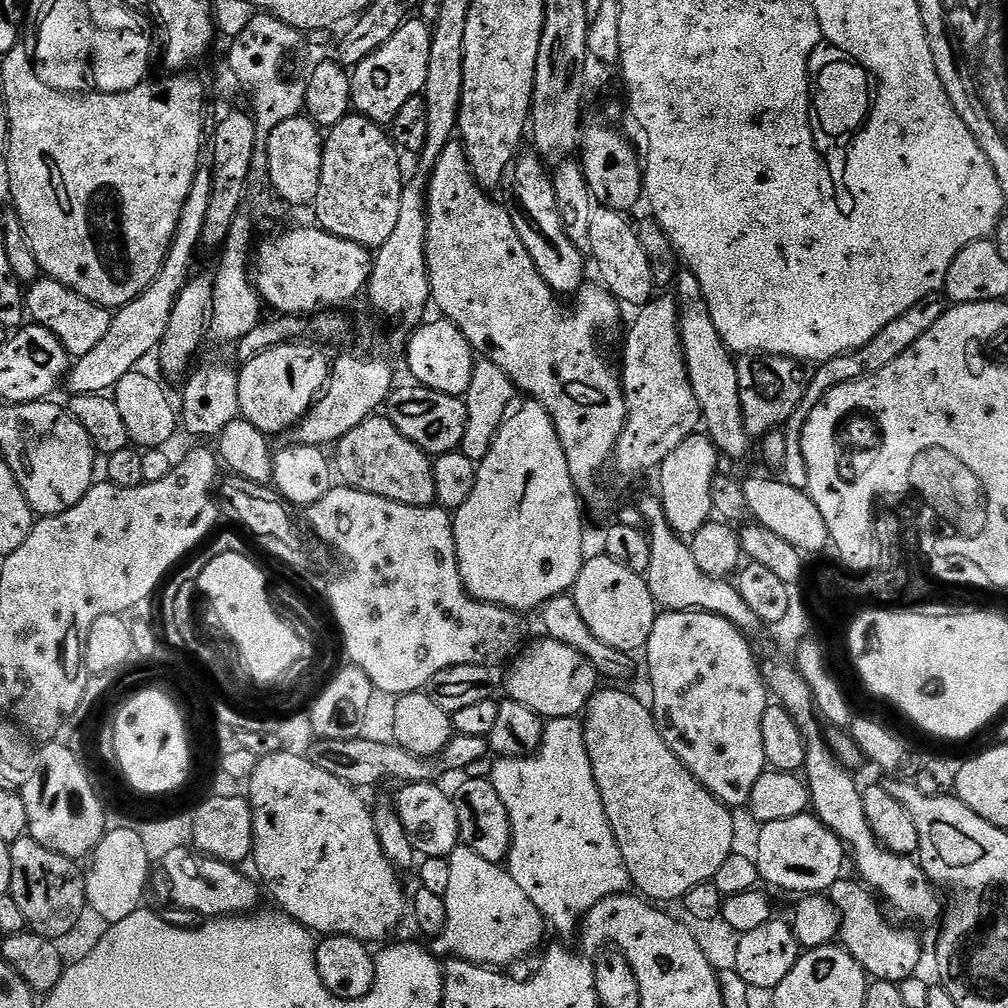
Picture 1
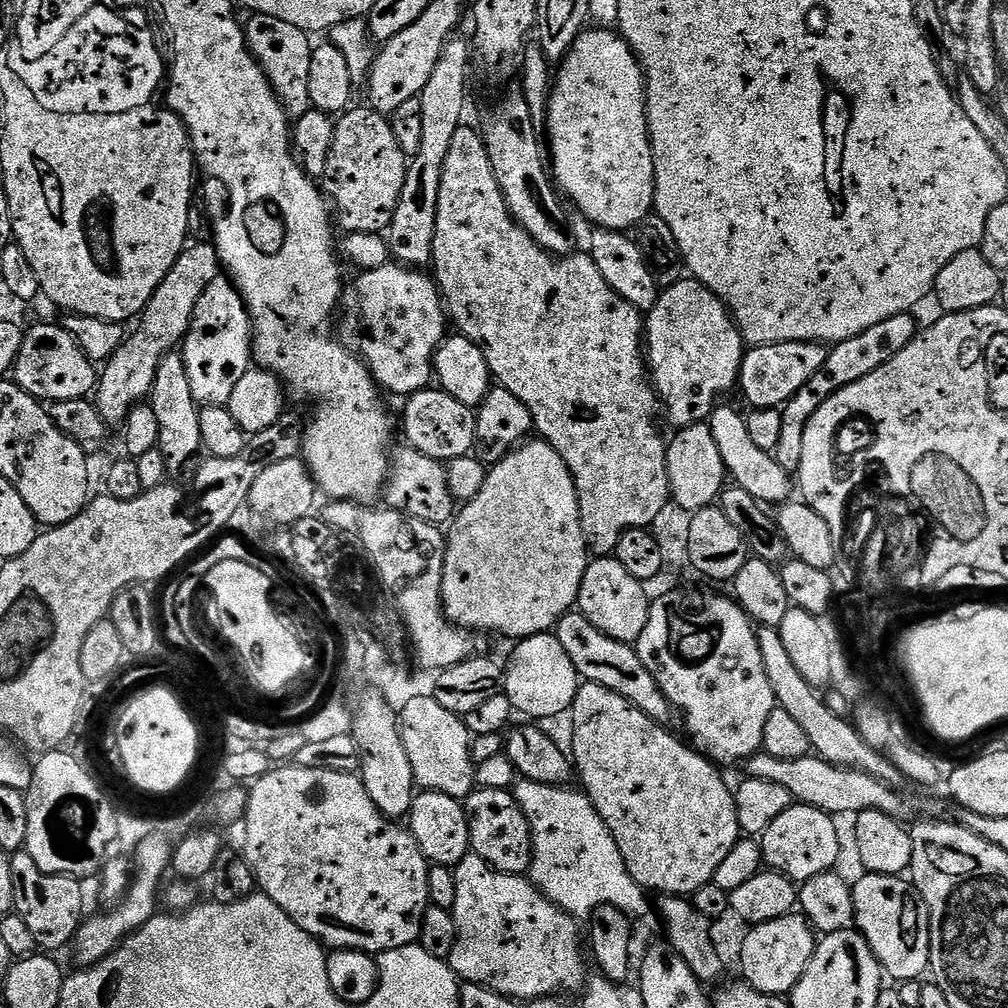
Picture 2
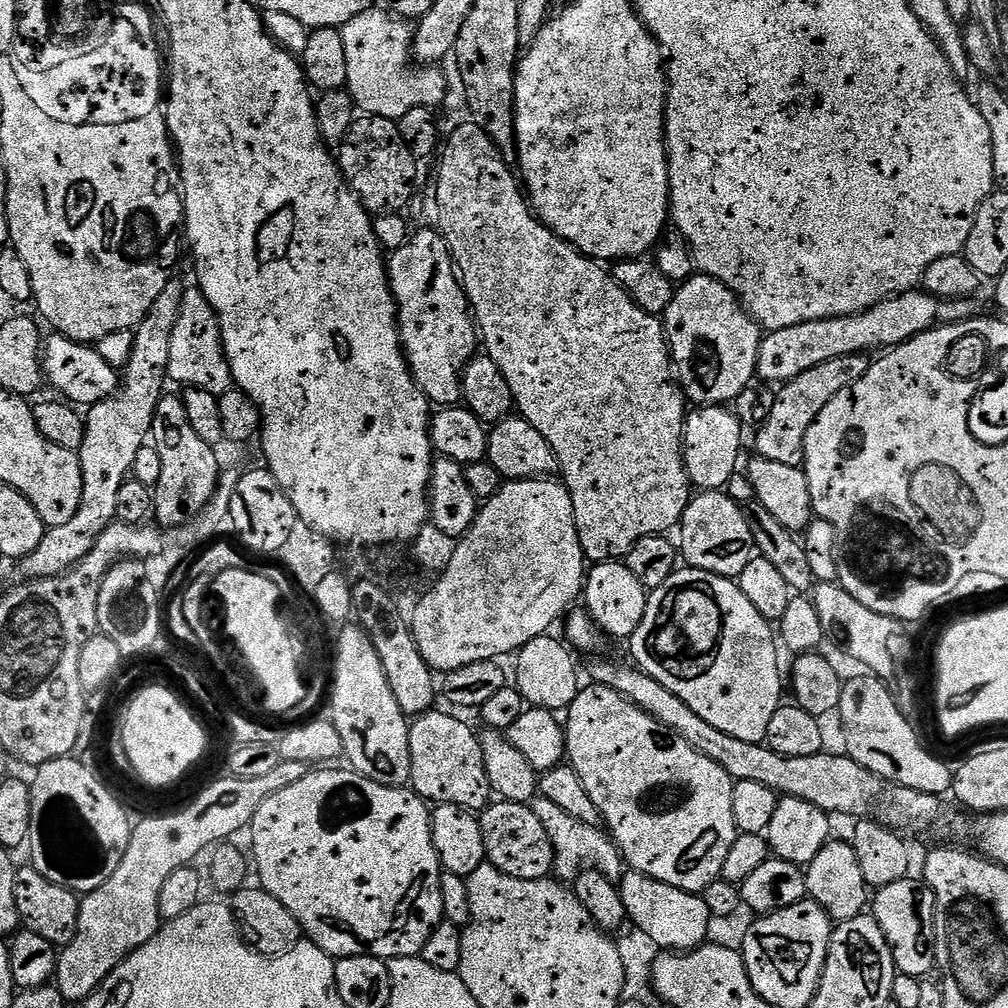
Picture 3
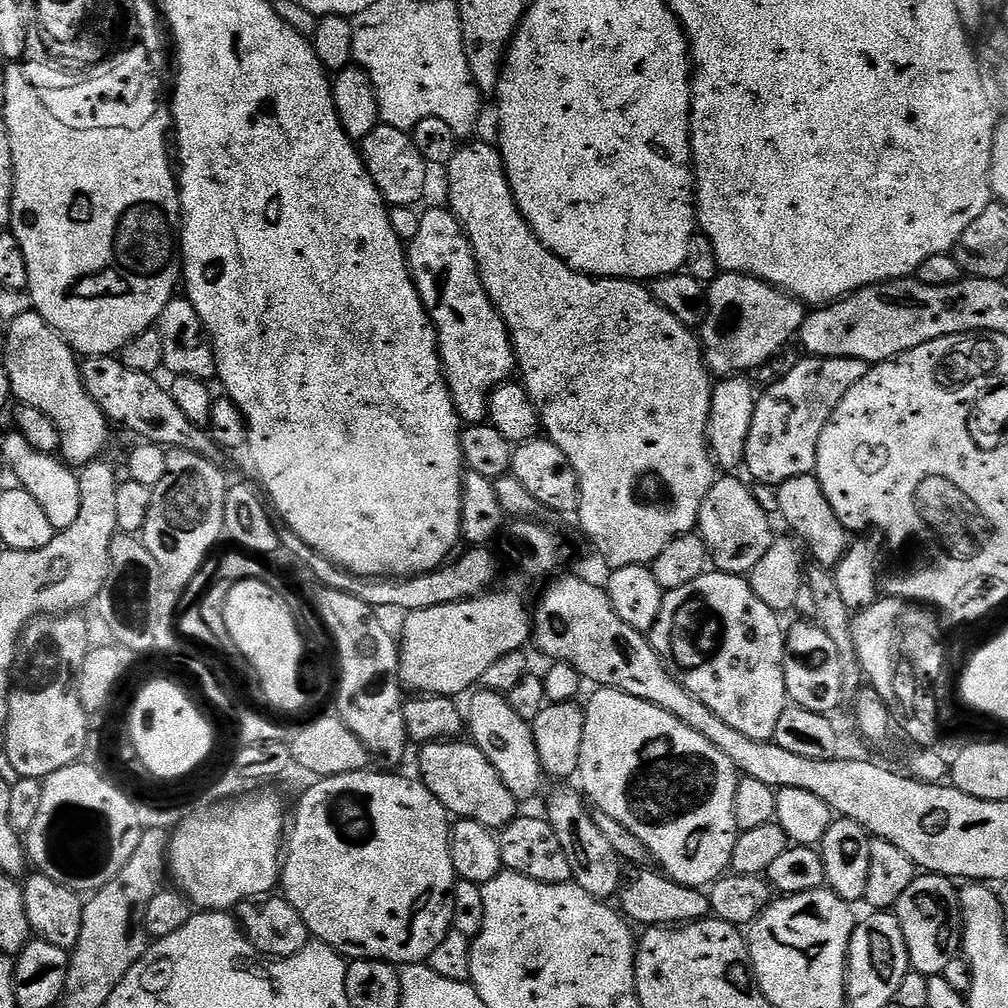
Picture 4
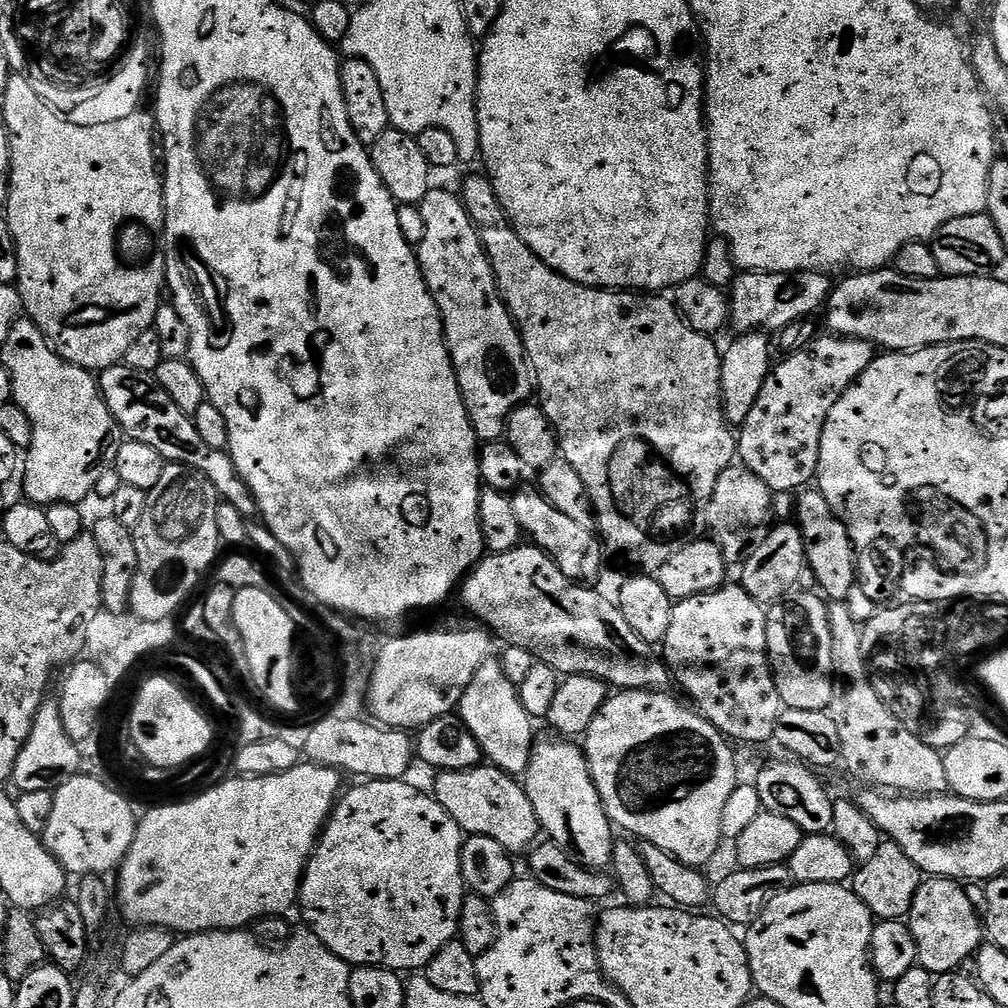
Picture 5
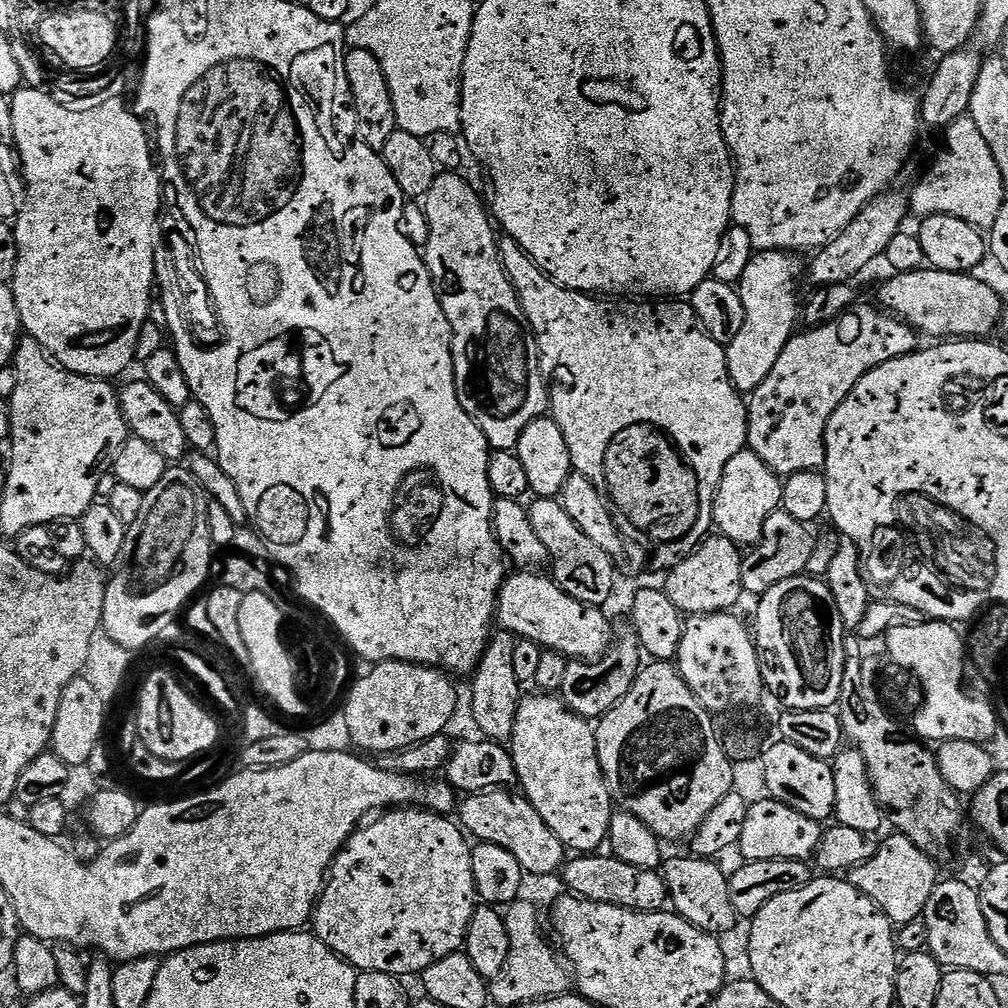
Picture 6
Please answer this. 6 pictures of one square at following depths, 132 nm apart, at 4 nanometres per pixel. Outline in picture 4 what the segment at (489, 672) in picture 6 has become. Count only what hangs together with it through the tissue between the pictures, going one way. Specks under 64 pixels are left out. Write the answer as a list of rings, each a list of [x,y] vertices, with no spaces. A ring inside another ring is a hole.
[[[481,689],[472,695],[474,696],[468,708],[466,704],[466,728],[469,737],[486,754],[486,758],[490,759],[491,765],[517,803],[524,804],[539,792],[544,782],[531,725],[510,709],[507,699],[501,693]]]

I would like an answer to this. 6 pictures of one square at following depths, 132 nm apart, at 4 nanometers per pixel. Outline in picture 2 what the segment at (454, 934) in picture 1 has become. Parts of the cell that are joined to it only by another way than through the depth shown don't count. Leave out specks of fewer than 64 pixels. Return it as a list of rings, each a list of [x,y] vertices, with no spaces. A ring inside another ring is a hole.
[[[474,854],[464,856],[462,862],[455,865],[454,871],[458,898],[450,911],[456,923],[456,941],[447,962],[464,984],[477,984],[513,1000],[542,1000],[568,994],[564,992],[579,993],[583,989],[586,983],[586,952],[582,947],[581,929],[580,932],[576,929],[577,921],[573,917],[547,900],[531,879],[494,872],[487,862]]]

